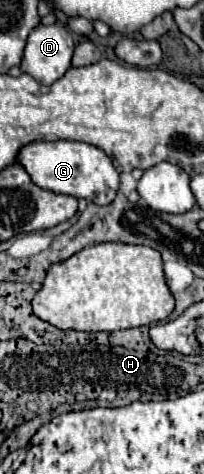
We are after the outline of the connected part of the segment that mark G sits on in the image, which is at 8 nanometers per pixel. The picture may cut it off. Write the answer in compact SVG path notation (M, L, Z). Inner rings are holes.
M33 141L19 149L17 163L27 171L31 181L53 193L65 193L77 199L87 199L97 205L107 205L115 199L119 189L119 173L113 161L97 147L81 141Z

